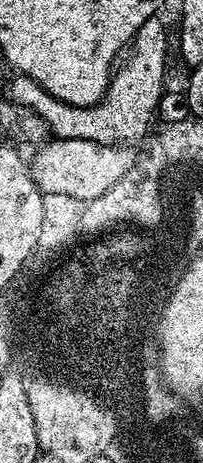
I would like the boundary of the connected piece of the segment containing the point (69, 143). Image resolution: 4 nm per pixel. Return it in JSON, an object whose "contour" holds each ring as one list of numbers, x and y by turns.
{"contour":[[56,139,51,143,37,148,36,158,30,161,32,177,43,194,73,193,79,198,97,198,126,175,134,160,133,150,128,145,103,145,86,139]]}

